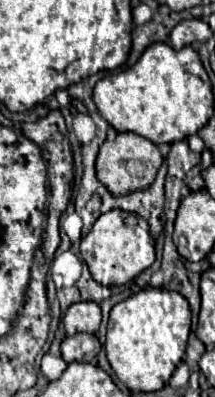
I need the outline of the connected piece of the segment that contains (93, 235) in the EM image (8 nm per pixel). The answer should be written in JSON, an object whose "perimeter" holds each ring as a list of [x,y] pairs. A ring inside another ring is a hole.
{"perimeter":[[[110,210],[102,214],[92,230],[80,242],[80,254],[90,268],[90,274],[102,286],[122,286],[134,280],[154,262],[154,240],[148,222],[134,212]]]}

